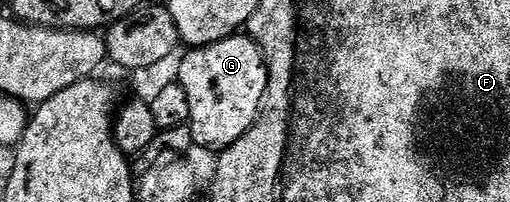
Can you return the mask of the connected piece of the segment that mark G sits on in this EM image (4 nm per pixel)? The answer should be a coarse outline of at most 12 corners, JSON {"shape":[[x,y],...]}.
{"shape":[[237,33],[193,47],[178,82],[197,146],[219,153],[266,117],[268,65]]}

